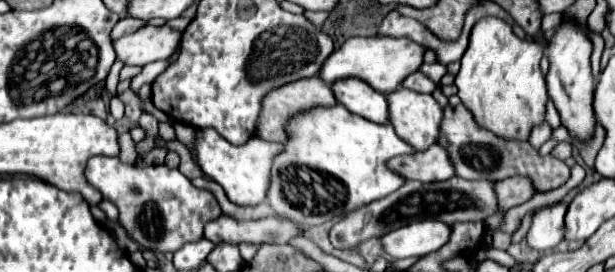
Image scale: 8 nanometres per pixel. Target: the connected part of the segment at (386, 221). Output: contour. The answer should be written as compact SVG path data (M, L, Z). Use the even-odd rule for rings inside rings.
M451 177L439 183L421 183L421 181L407 181L395 193L357 209L357 213L349 213L343 221L339 221L331 229L331 243L337 249L353 249L359 247L369 237L383 237L385 233L399 229L403 225L423 221L423 219L437 219L443 223L457 223L457 221L485 221L487 217L499 213L497 193L493 181L467 181L459 177Z

